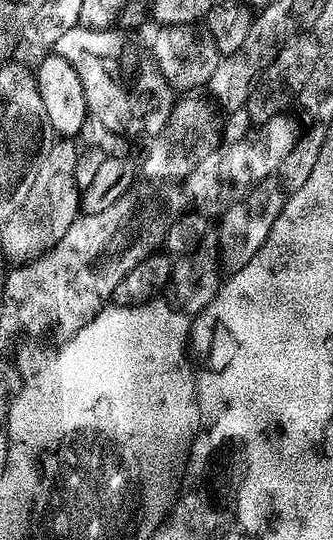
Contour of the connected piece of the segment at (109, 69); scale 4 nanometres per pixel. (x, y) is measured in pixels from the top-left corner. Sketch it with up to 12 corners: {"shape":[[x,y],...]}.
{"shape":[[76,25],[52,47],[111,135],[153,136],[175,91],[121,29]]}

